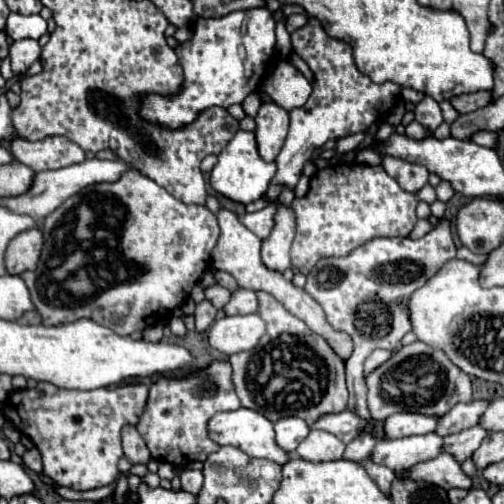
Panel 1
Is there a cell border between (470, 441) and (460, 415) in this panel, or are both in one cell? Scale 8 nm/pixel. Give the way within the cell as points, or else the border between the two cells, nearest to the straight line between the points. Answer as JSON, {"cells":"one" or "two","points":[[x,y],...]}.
{"cells":"two","points":[[445,438],[448,435],[451,435],[452,433],[458,433],[458,431],[470,429],[470,427],[474,427],[474,425],[479,425],[480,423]]}

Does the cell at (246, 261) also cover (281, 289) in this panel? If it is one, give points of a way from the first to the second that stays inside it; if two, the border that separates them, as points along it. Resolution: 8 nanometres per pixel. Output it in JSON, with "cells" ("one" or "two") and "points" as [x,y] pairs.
{"cells":"one","points":[[265,276]]}

